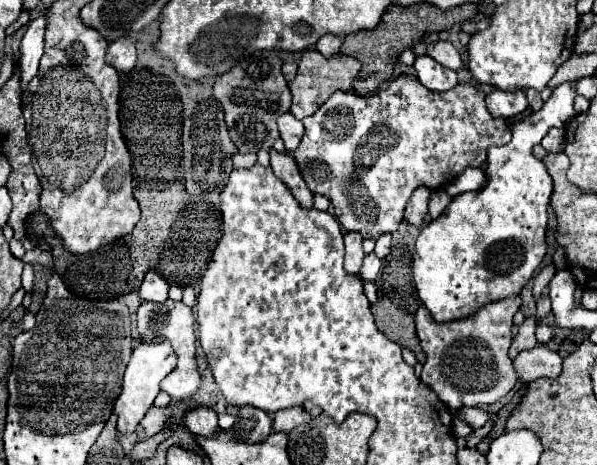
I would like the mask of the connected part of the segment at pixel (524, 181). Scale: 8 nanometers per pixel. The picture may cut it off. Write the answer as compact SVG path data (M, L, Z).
M569 80L559 84L539 112L513 126L513 136L509 144L491 146L483 188L475 192L465 192L463 196L455 196L447 210L443 210L443 216L439 216L421 230L413 254L413 278L417 294L435 318L435 322L467 318L489 302L497 302L507 296L517 296L543 262L547 254L547 208L553 182L543 162L531 154L531 148L541 142L541 138L551 126L565 126L575 116L573 102L579 96L575 88L577 82L579 80Z

